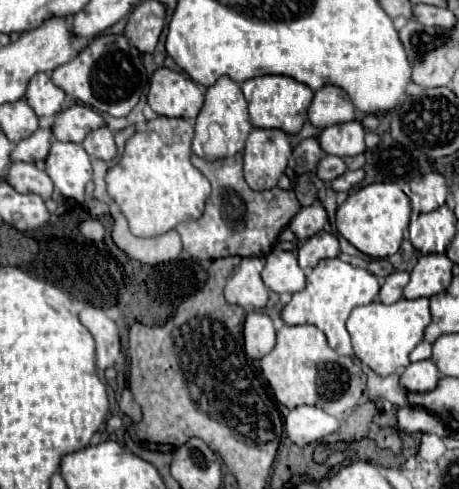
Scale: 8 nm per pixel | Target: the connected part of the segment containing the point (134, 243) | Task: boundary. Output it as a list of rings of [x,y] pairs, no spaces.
[[[115,210],[111,216],[113,216],[111,238],[127,256],[153,266],[161,262],[171,262],[181,254],[181,240],[175,230],[169,230],[169,234],[161,234],[155,238],[137,238],[129,232],[127,218],[121,212]]]

